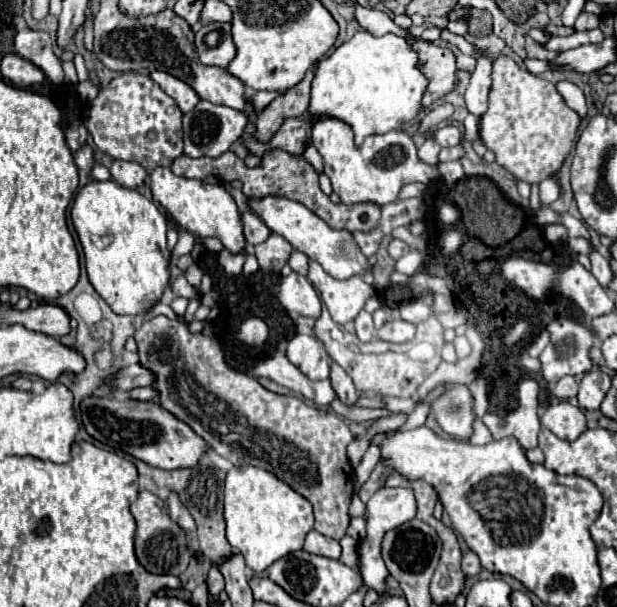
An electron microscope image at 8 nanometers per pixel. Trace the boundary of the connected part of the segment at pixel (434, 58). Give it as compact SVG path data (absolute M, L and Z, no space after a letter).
M417 39L413 43L413 49L419 57L419 69L429 79L429 85L425 89L425 95L421 99L423 107L429 107L433 101L449 93L457 83L455 73L455 55L449 49L437 47L433 43Z

